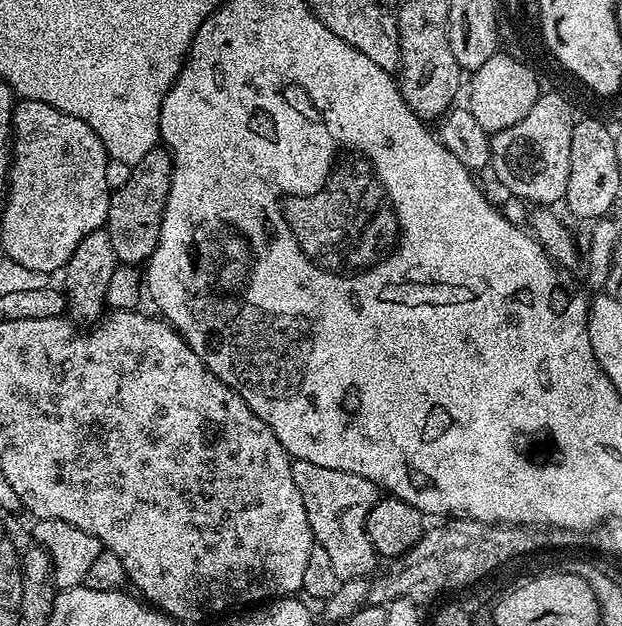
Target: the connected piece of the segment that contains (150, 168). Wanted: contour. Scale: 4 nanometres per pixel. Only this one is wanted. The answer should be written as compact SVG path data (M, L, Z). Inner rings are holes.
M156 147L135 165L129 179L111 194L107 212L106 231L111 237L116 262L142 266L153 255L161 235L161 219L171 186L171 154L166 148Z

